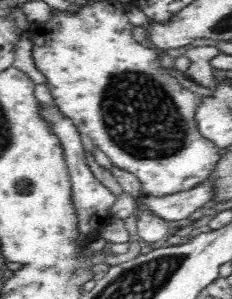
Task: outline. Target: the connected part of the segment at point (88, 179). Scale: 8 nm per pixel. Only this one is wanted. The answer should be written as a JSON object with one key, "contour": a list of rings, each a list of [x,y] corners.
{"contour":[[[40,103],[40,109],[42,109],[42,115],[50,121],[53,132],[60,138],[62,148],[64,149],[71,184],[71,203],[74,209],[73,214],[75,214],[75,230],[77,230],[77,235],[73,238],[73,244],[80,246],[80,248],[85,248],[88,242],[94,242],[102,234],[104,228],[115,219],[112,216],[112,208],[114,208],[118,196],[112,192],[112,189],[106,187],[86,164],[87,160],[80,132],[76,129],[74,123],[58,107]]]}

